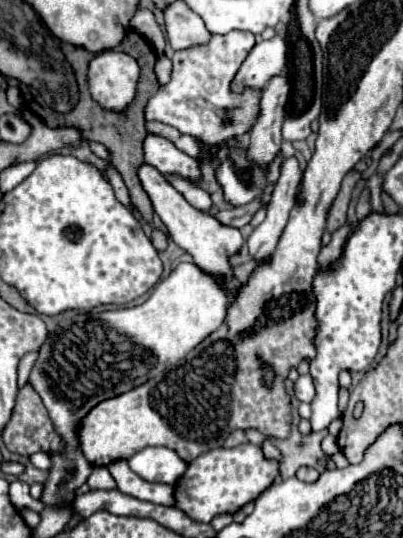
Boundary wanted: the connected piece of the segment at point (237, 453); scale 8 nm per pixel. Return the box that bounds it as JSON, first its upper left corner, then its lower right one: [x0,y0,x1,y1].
[175,442,277,522]

